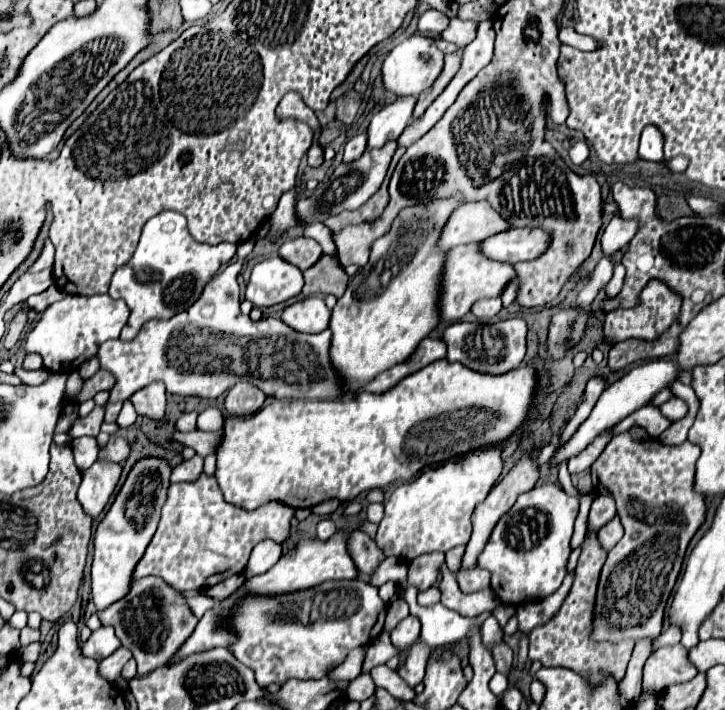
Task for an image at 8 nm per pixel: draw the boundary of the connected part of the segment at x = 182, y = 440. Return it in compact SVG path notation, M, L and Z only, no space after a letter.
M190 431L190 433L172 433L172 441L180 443L182 447L192 447L200 457L206 457L216 451L218 443L222 439L222 431L216 433L202 433L202 431Z

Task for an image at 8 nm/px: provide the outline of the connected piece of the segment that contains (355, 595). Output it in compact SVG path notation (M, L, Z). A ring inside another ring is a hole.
M352 579L328 581L308 591L276 597L248 593L228 611L224 627L236 633L236 641L228 645L232 655L254 669L256 681L266 687L270 683L284 683L286 679L322 679L352 649L374 641L384 627L384 617L386 605L378 597L378 587Z

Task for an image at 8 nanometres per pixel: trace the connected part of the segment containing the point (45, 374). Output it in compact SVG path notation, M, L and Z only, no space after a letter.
M16 367L14 374L25 384L41 385L52 373L50 373L50 371L46 371L46 369L44 370L44 368L37 371L27 371L22 367Z

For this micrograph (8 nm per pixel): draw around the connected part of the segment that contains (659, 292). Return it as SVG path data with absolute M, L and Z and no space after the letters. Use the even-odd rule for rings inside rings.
M650 281L646 285L646 289L640 295L640 305L636 309L614 309L606 315L606 323L604 323L604 341L606 343L616 343L616 341L624 341L624 339L654 339L660 337L670 325L672 321L678 317L680 313L680 297L676 293L672 293L662 281Z

